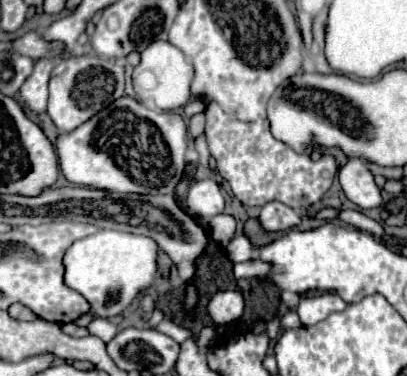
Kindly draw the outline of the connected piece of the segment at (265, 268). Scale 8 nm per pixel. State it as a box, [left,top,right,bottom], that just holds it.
[232,261,270,279]

